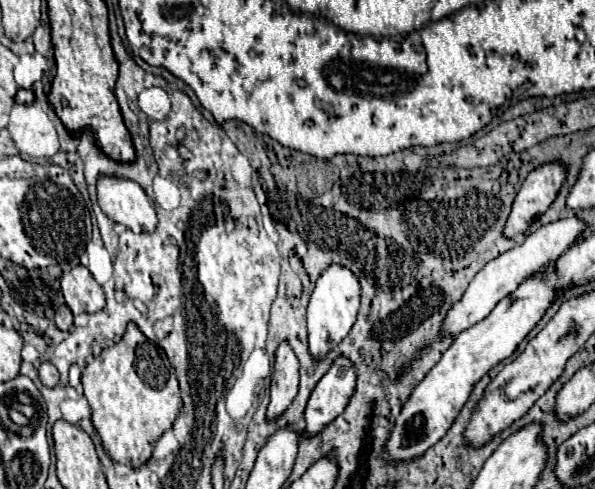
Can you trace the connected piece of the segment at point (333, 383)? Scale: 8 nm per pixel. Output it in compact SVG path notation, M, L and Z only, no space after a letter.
M338 357L330 371L318 381L308 399L308 405L304 409L306 427L302 429L302 437L314 437L328 423L332 423L348 405L354 387L356 387L354 365L346 357Z

